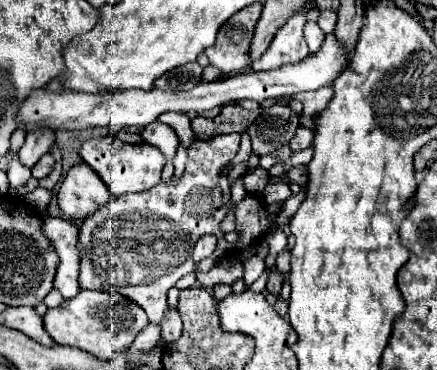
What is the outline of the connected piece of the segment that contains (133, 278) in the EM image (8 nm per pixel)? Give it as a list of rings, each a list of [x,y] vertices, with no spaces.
[[[220,134],[210,140],[194,138],[188,148],[188,162],[180,180],[158,184],[148,192],[134,192],[128,196],[112,196],[108,204],[88,216],[80,226],[80,288],[116,292],[144,308],[150,322],[162,322],[168,312],[166,294],[180,280],[180,262],[184,262],[198,238],[214,234],[218,246],[212,256],[204,258],[194,270],[208,272],[214,262],[226,252],[252,246],[270,228],[266,220],[266,206],[254,196],[246,196],[236,206],[236,226],[240,240],[228,244],[220,232],[220,222],[232,208],[232,202],[224,206],[218,188],[218,174],[224,164],[232,162],[240,148],[240,134]]]

